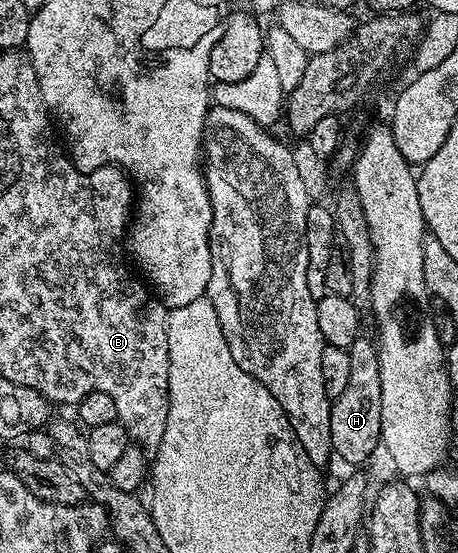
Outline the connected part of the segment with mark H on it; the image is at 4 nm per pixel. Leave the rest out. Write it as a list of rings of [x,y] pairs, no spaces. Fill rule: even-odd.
[[[366,334],[359,335],[348,350],[348,386],[340,398],[332,401],[332,446],[334,456],[346,464],[362,464],[374,451],[379,451],[382,438],[382,403],[380,402],[380,358],[378,346]]]

